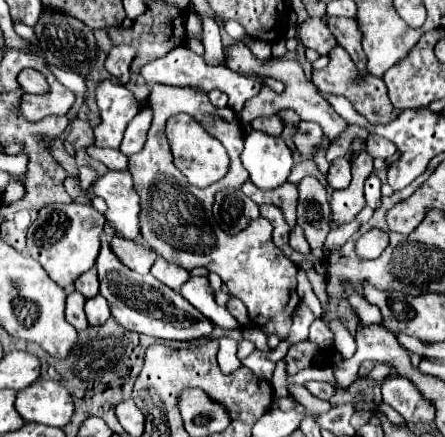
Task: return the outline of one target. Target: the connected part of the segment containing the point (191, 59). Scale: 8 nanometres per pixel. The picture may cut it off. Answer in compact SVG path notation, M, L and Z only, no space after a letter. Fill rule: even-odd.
M179 46L175 50L171 50L167 56L157 58L149 64L145 64L141 68L141 76L145 78L147 84L169 84L169 86L189 86L189 88L199 88L203 92L211 92L211 90L221 90L229 96L229 108L235 112L241 112L243 104L253 98L261 84L253 78L247 78L243 74L237 74L233 70L229 70L227 66L219 68L219 66L209 66L205 64L205 60L201 56L197 56L195 52L191 52L187 46Z

